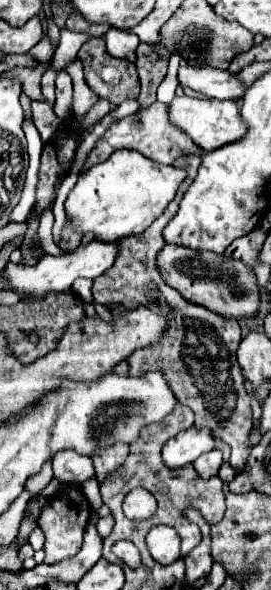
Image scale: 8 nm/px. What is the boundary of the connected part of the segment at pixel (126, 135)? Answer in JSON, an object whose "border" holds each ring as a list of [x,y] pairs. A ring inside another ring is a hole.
{"border":[[[161,102],[151,104],[149,108],[139,112],[139,118],[141,118],[141,126],[137,126],[135,120],[131,120],[131,116],[115,122],[105,132],[105,136],[95,144],[95,148],[91,150],[91,154],[89,154],[87,162],[85,162],[85,168],[93,166],[97,162],[103,162],[105,158],[109,158],[109,154],[113,154],[119,148],[141,150],[143,156],[147,156],[147,158],[151,158],[151,160],[155,160],[159,164],[173,164],[179,156],[189,156],[189,154],[203,156],[205,154],[205,150],[201,150],[195,142],[191,142],[191,138],[187,134],[181,134],[181,130],[175,130],[175,126],[169,124],[169,120],[165,118],[165,104],[161,104]]]}

